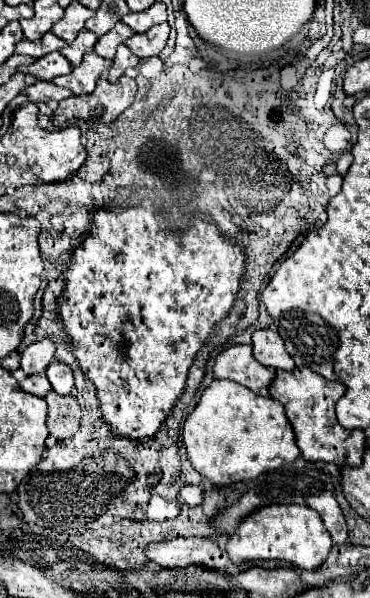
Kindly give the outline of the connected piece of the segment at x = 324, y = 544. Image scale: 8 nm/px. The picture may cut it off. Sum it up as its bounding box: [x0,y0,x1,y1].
[224,505,332,569]

